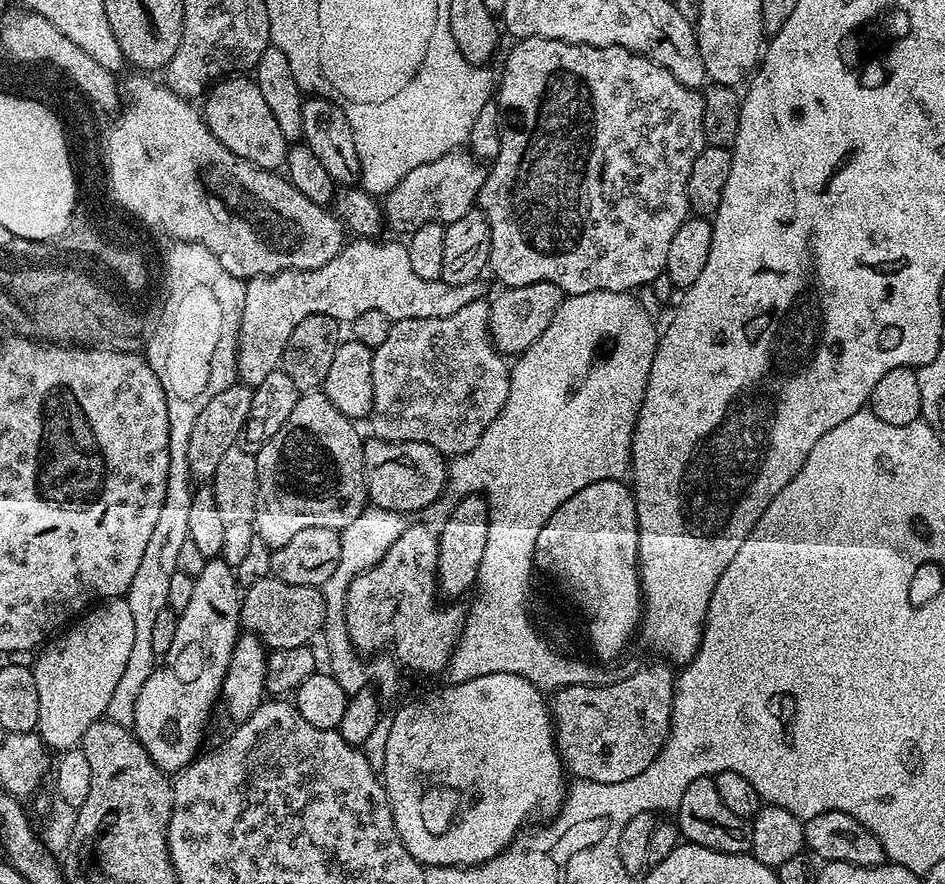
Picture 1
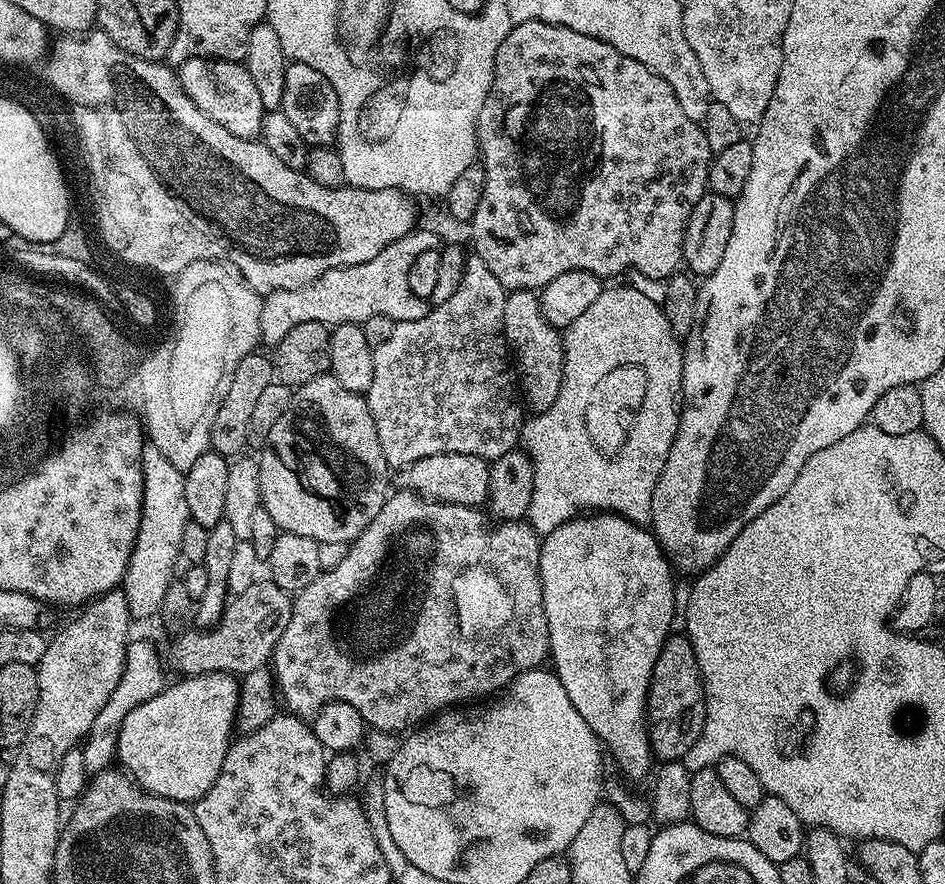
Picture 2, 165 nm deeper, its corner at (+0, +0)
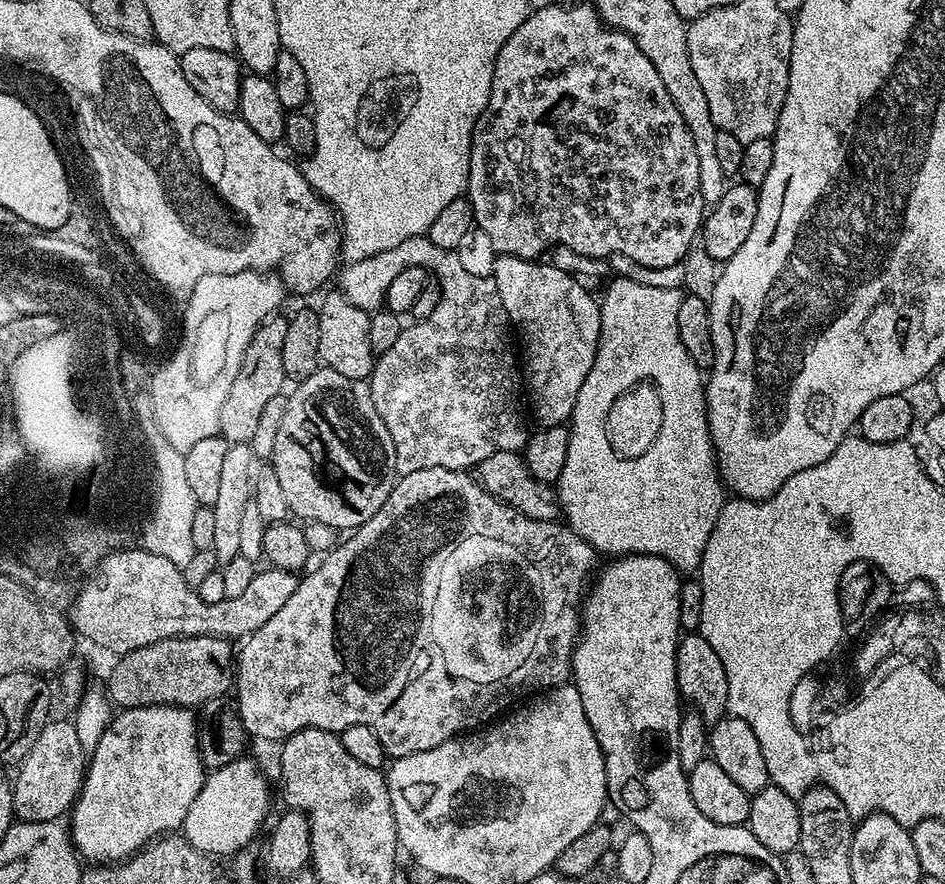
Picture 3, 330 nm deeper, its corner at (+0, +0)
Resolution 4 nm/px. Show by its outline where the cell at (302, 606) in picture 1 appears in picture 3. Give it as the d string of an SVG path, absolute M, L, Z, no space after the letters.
M175 636L133 652L123 653L106 679L109 700L117 709L145 708L159 704L173 704L175 708L199 709L212 700L221 699L234 684L234 648L221 636Z

